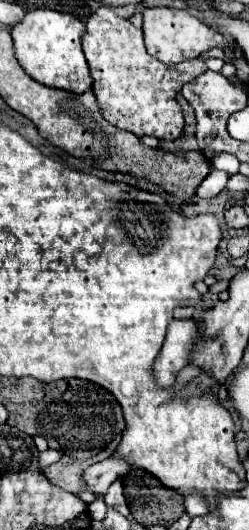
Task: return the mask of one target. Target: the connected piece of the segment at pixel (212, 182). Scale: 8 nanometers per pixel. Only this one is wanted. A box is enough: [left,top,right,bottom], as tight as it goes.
[196,170,230,198]

